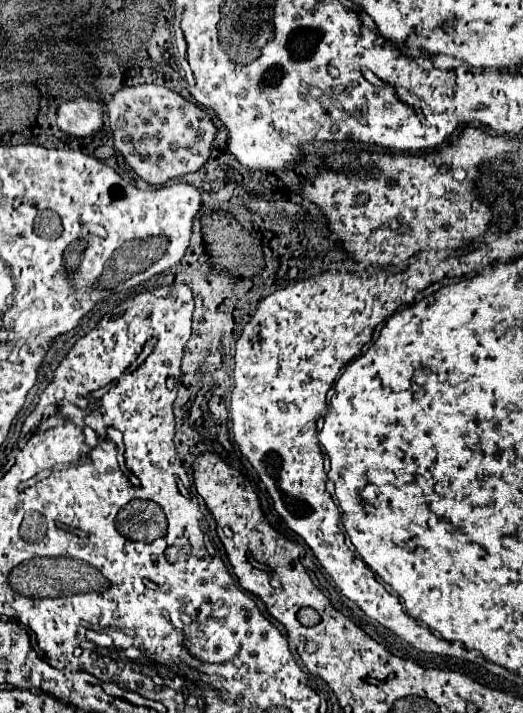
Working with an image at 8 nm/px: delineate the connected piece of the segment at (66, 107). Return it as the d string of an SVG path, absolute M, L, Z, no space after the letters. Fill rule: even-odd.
M74 97L58 107L58 127L74 137L88 137L102 127L102 105L88 97Z

